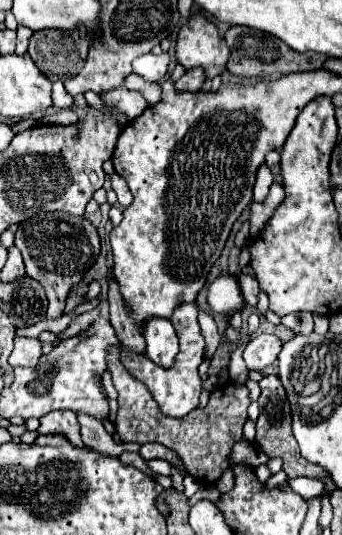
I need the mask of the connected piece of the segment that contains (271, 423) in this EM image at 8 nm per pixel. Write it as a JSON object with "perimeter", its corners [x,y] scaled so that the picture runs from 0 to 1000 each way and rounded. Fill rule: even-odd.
{"perimeter":[[[778,701],[760,712],[760,723],[766,723],[766,738],[754,746],[760,779],[749,787],[749,832],[789,858],[801,858],[801,854],[825,858],[825,880],[842,888],[842,895],[860,895],[860,892],[924,892],[924,895],[942,895],[942,892],[953,892],[947,880],[930,869],[912,869],[906,862],[889,862],[889,854],[877,854],[877,839],[865,832],[865,821],[854,817],[854,779],[848,779],[842,742],[836,742],[836,731],[830,731],[819,708],[807,701]]]}

